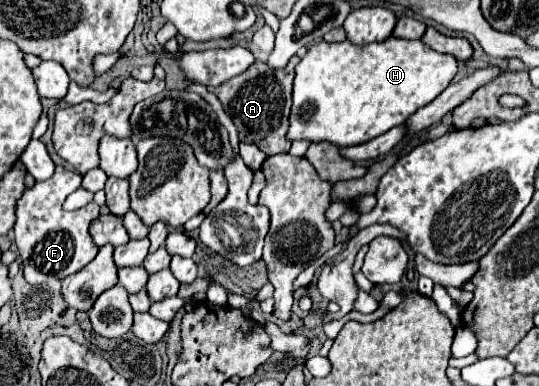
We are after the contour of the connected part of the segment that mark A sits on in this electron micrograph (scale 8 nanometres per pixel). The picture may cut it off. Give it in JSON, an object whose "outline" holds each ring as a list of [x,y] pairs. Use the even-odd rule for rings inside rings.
{"outline":[[[298,57],[290,59],[290,63],[282,71],[282,77],[276,79],[278,85],[256,85],[254,69],[246,69],[242,75],[218,85],[218,89],[210,89],[210,93],[214,93],[220,99],[224,111],[232,117],[234,125],[238,127],[240,141],[258,145],[266,155],[286,153],[290,149],[286,133],[288,133],[288,115],[292,105],[292,79],[298,61],[300,61]]]}

